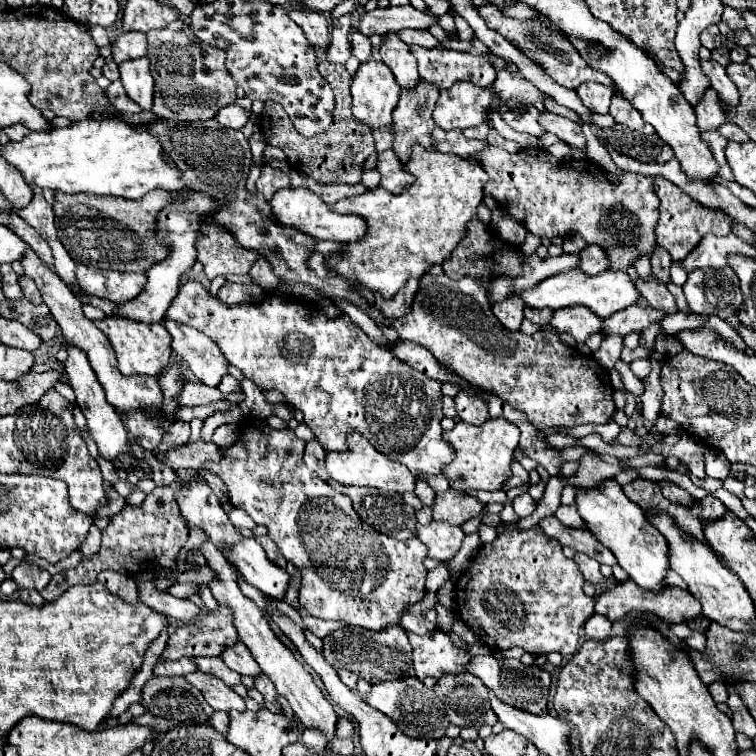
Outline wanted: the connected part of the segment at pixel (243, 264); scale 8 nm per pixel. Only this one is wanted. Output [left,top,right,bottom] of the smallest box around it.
[196,223,258,279]

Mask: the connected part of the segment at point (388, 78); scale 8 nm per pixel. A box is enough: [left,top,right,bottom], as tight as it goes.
[352,59,400,129]

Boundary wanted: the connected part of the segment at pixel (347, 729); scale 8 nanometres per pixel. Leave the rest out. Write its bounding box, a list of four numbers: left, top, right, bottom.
[336,717,354,739]

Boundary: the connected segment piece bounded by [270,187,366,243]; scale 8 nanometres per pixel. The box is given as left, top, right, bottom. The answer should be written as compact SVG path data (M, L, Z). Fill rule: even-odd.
M280 189L272 201L270 201L274 219L278 219L282 225L294 225L302 233L308 233L316 239L328 239L338 243L350 243L360 241L366 235L366 221L358 215L340 215L330 209L318 195L314 195L310 189Z

